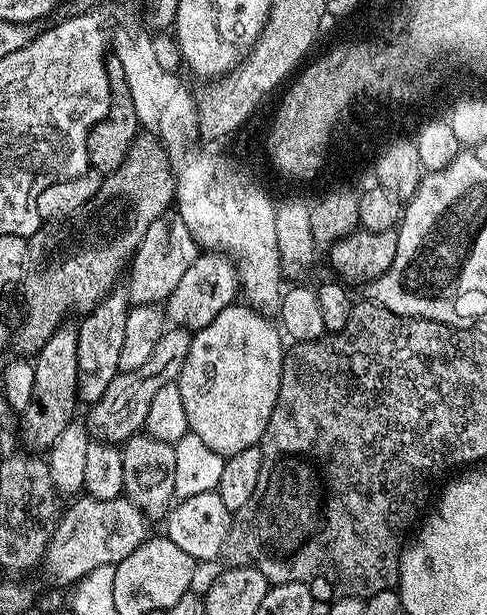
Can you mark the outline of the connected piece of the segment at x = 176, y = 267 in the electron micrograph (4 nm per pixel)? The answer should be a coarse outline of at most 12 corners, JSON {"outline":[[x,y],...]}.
{"outline":[[175,213],[127,268],[130,304],[164,304],[198,254]]}

